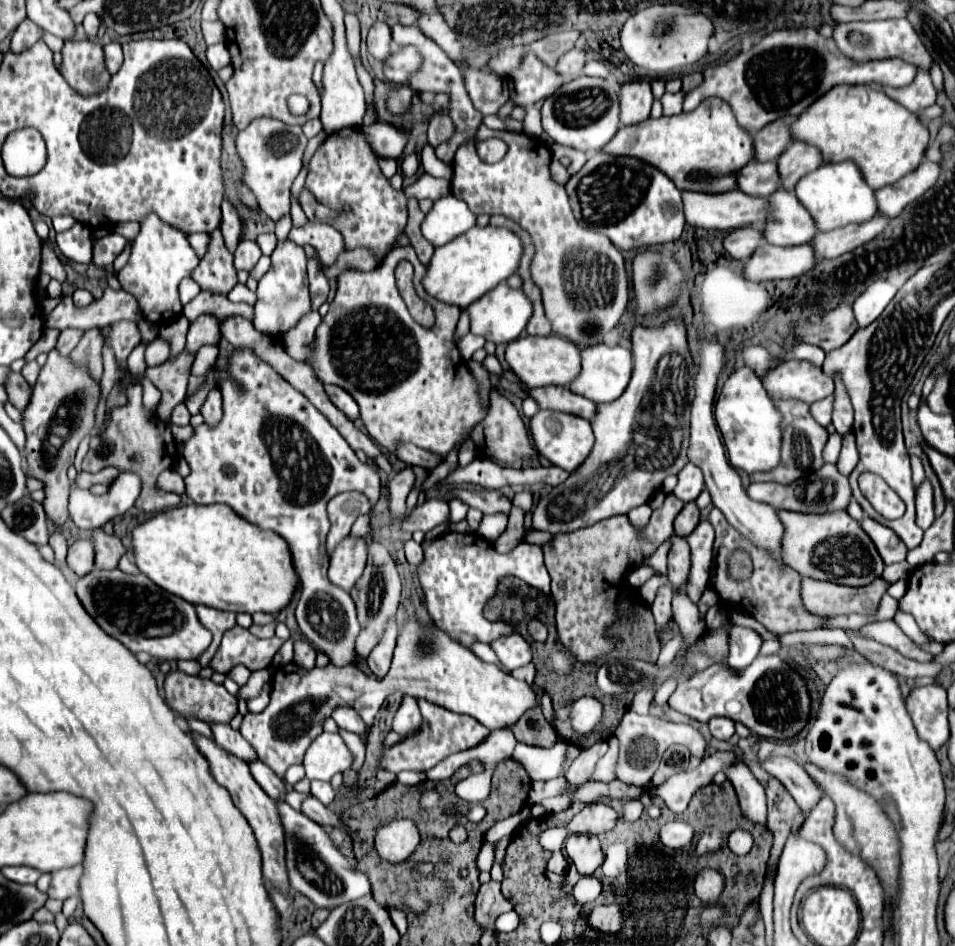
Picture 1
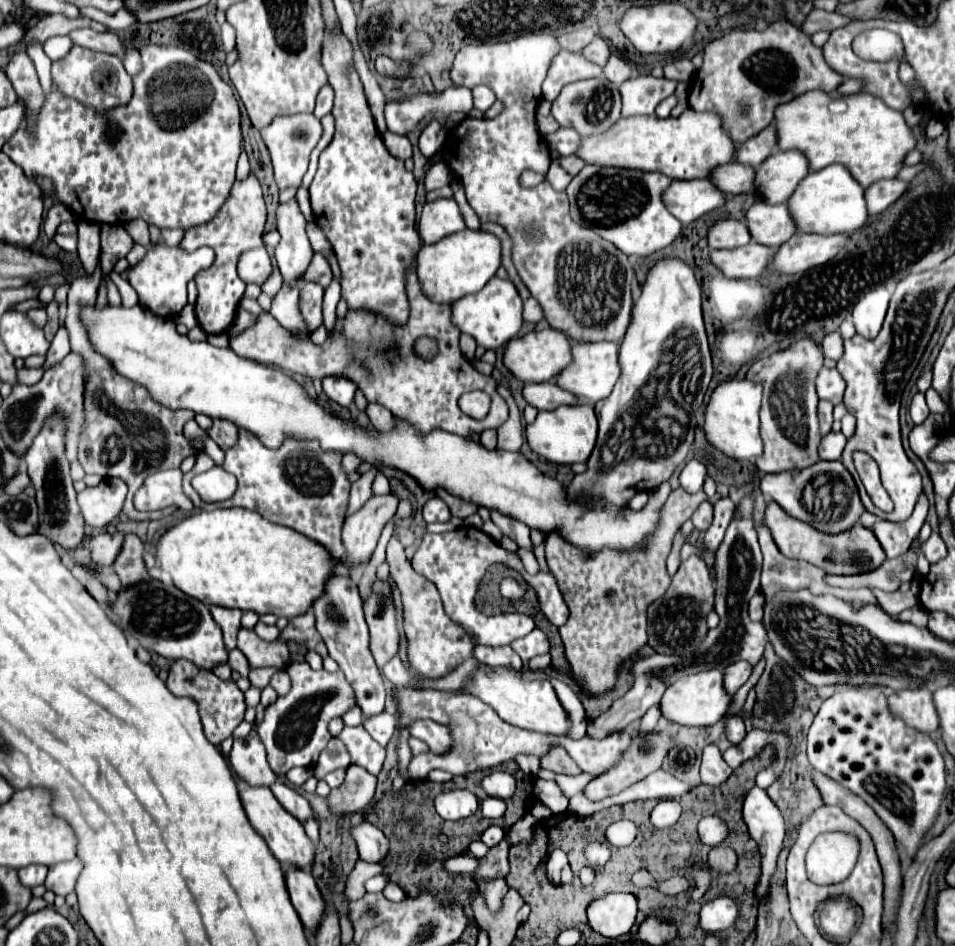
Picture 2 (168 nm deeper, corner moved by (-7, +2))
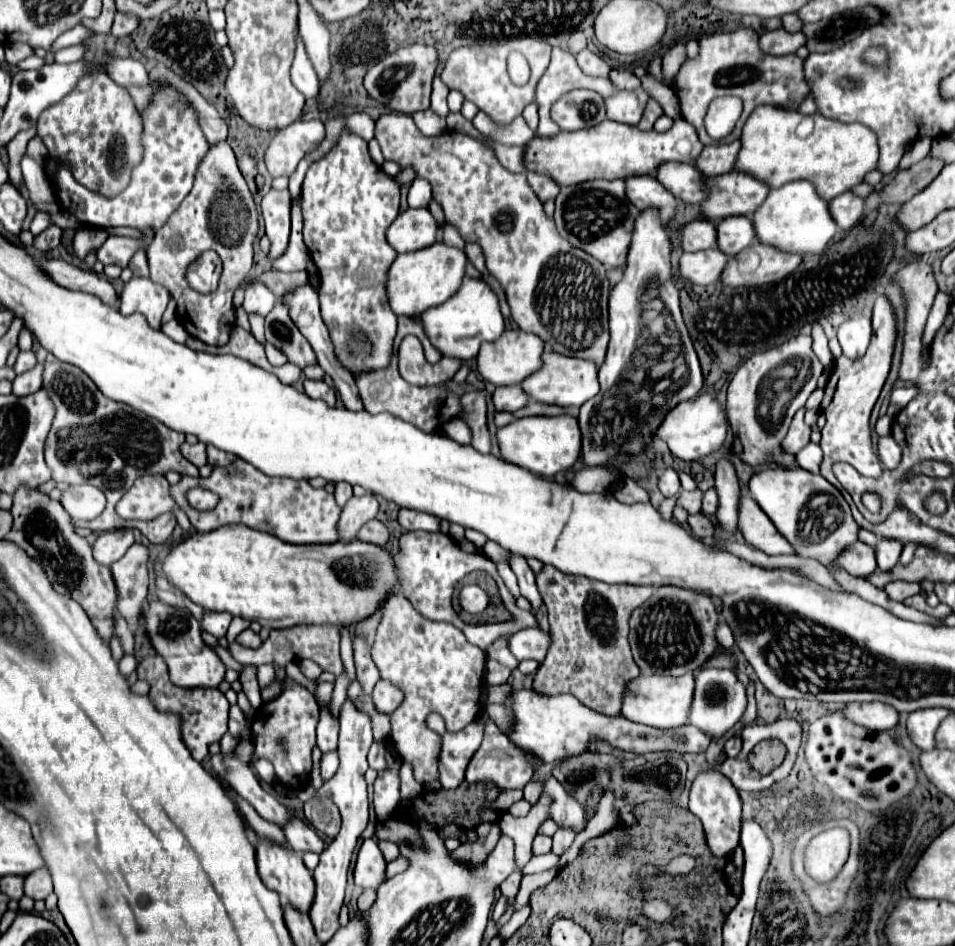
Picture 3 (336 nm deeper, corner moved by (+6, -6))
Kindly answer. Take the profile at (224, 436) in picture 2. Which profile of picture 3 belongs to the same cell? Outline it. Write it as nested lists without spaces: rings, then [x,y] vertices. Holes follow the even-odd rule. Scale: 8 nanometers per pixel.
[[[207,445],[207,463],[209,463],[209,465],[213,465],[213,467],[217,467],[217,465],[227,465],[227,463],[233,461],[233,459],[235,459],[235,455],[225,453],[225,451],[221,451],[221,449],[213,447],[213,445]]]

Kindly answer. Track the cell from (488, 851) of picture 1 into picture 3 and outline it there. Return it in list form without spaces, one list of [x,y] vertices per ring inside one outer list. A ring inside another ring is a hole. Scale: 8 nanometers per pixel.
[[[397,857],[395,861],[391,861],[391,863],[387,865],[387,879],[403,873],[407,867],[409,867],[409,861],[407,861],[405,857]]]

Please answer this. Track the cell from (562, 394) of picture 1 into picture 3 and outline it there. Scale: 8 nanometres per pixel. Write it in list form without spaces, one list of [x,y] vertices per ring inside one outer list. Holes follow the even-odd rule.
[[[513,385],[513,387],[497,387],[493,393],[493,403],[497,407],[497,411],[519,411],[527,405],[529,397],[527,393],[521,389],[521,385]]]

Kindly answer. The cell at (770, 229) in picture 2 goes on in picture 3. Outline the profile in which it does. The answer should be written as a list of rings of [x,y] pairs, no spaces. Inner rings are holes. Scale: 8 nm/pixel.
[[[745,215],[721,219],[717,223],[717,243],[723,253],[729,253],[731,257],[735,257],[739,251],[757,243],[753,221]]]

